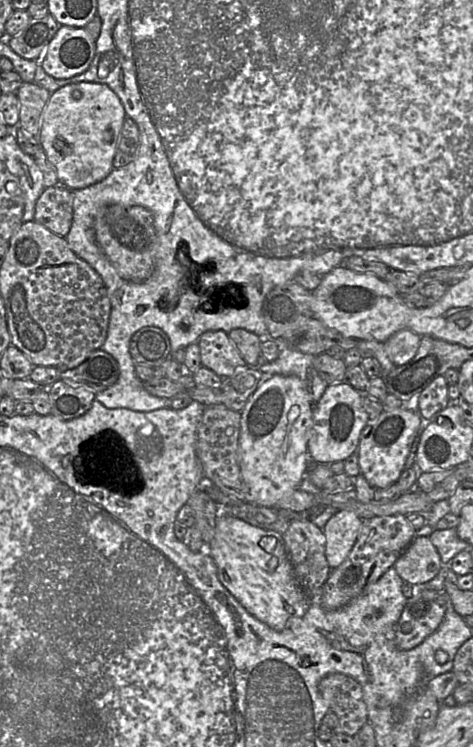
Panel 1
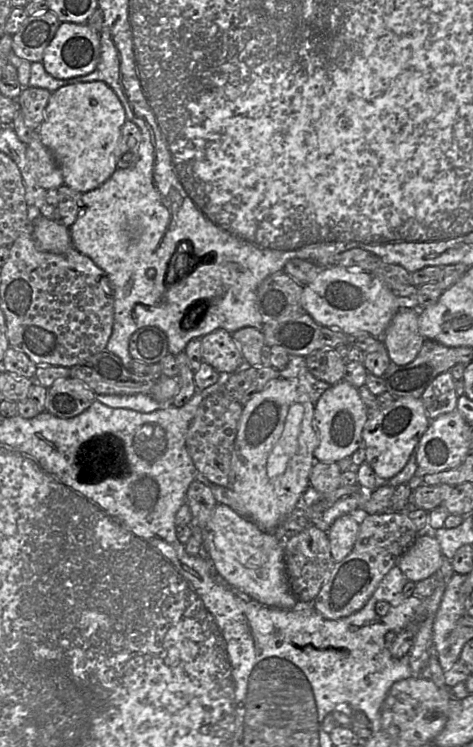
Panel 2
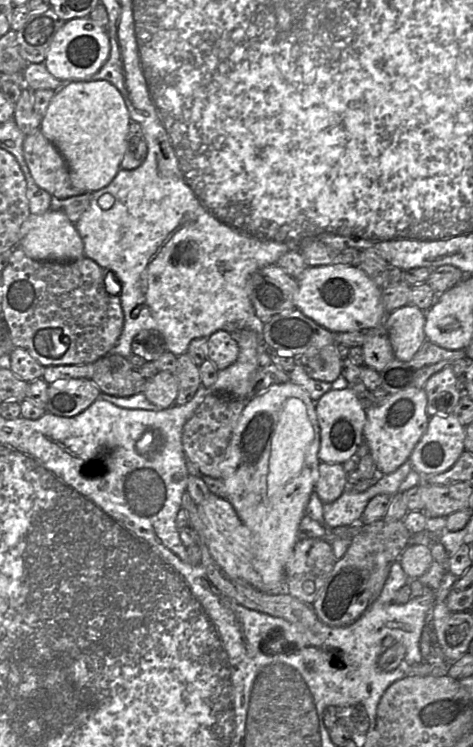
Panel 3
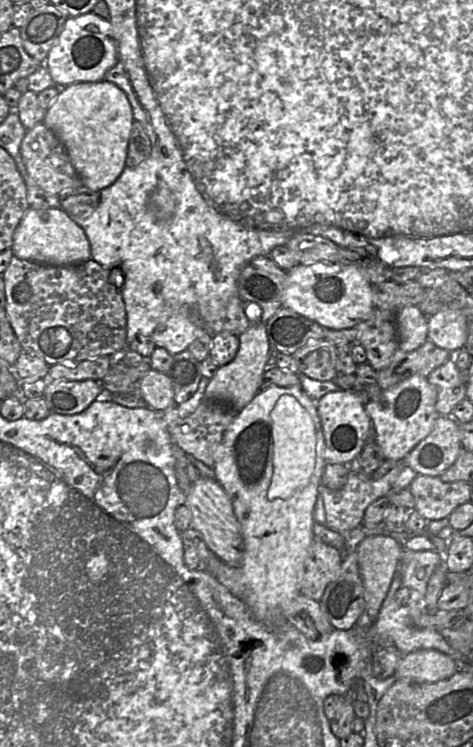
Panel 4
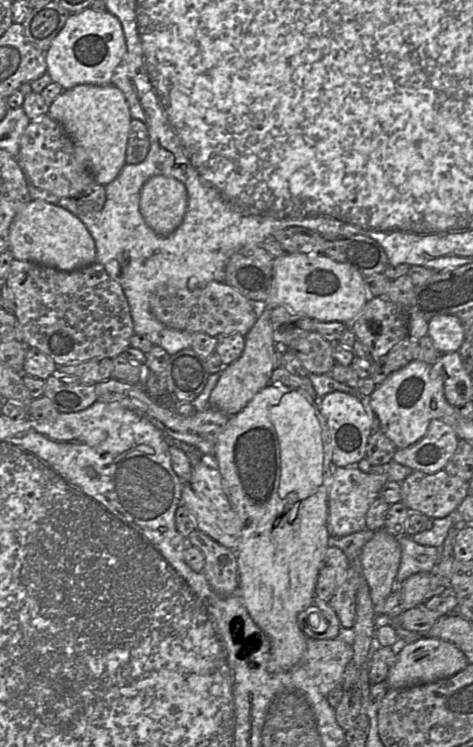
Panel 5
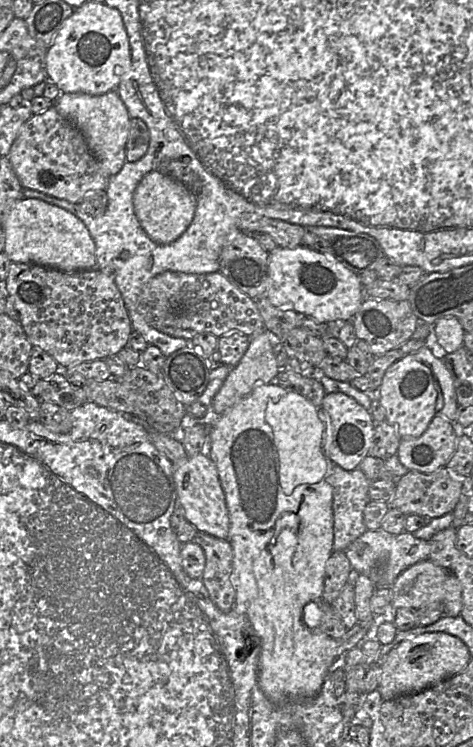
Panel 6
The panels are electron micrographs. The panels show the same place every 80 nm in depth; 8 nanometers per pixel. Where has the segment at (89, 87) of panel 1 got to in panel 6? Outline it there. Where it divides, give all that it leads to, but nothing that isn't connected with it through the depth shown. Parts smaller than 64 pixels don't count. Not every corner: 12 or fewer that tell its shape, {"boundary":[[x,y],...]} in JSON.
{"boundary":[[117,91],[61,93],[58,113],[109,176],[126,161],[130,115]]}

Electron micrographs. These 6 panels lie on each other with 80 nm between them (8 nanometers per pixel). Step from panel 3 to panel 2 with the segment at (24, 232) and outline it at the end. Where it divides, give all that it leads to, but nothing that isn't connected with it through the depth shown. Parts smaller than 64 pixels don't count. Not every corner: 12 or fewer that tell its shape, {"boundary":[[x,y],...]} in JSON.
{"boundary":[[42,215],[32,223],[39,250],[73,247],[68,227]]}

